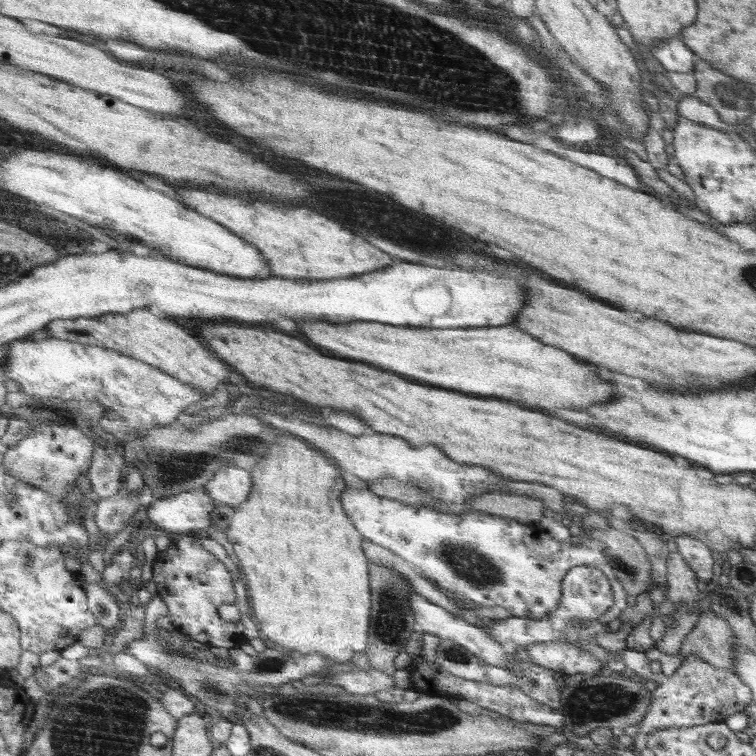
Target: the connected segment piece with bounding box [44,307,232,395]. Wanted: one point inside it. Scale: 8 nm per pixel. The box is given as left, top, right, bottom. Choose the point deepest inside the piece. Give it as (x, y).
(145, 334)

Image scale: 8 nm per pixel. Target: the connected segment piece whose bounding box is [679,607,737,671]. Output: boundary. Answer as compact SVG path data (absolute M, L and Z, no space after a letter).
M712 607L701 612L697 625L687 634L679 652L686 656L698 655L712 666L734 671L731 644L735 639L731 626Z

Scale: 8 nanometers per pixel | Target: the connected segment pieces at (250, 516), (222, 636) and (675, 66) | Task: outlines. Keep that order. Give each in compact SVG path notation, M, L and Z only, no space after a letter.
M282 435L281 437L277 436L277 442L270 444L265 454L259 458L255 467L251 470L251 479L254 481L251 494L248 495L246 502L243 502L238 507L234 506L230 526L224 534L226 534L230 544L232 544L232 550L238 556L240 562L239 568L246 583L254 621L261 628L265 636L264 639L269 644L277 644L288 650L296 650L300 654L314 654L317 652L349 668L351 666L351 658L357 652L362 652L367 647L372 601L370 590L368 590L368 564L370 562L362 547L363 534L355 528L351 517L347 515L340 499L343 492L348 488L348 476L344 476L344 472L340 472L340 468L334 467L320 451L319 453L314 451L314 449L306 445L306 441L300 441L298 436L296 438L296 435L295 437Z
M184 533L181 538L172 539L166 550L158 551L154 565L153 581L157 594L167 604L167 616L176 631L208 646L240 647L244 640L242 622L228 624L218 616L220 604L232 604L236 600L230 572L224 563L199 544L194 534Z
M664 40L652 50L654 58L667 71L690 73L694 68L694 54L680 40Z

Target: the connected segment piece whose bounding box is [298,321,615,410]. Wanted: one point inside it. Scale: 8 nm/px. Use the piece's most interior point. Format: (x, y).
(505, 362)

